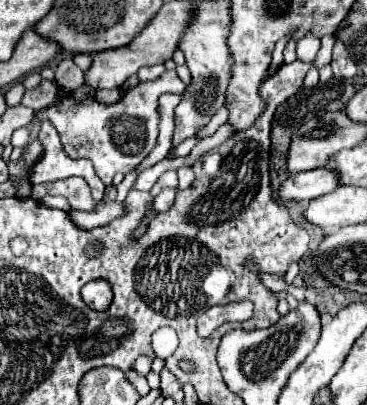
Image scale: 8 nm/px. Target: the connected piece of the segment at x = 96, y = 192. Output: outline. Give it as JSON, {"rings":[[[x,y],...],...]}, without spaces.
{"rings":[[[43,120],[39,142],[43,144],[43,158],[31,168],[31,174],[29,174],[31,184],[53,182],[69,176],[85,176],[87,184],[91,186],[95,202],[103,198],[105,184],[95,174],[93,164],[89,160],[71,160],[69,156],[65,156],[59,136],[55,134],[55,126],[49,124],[49,120]]]}

